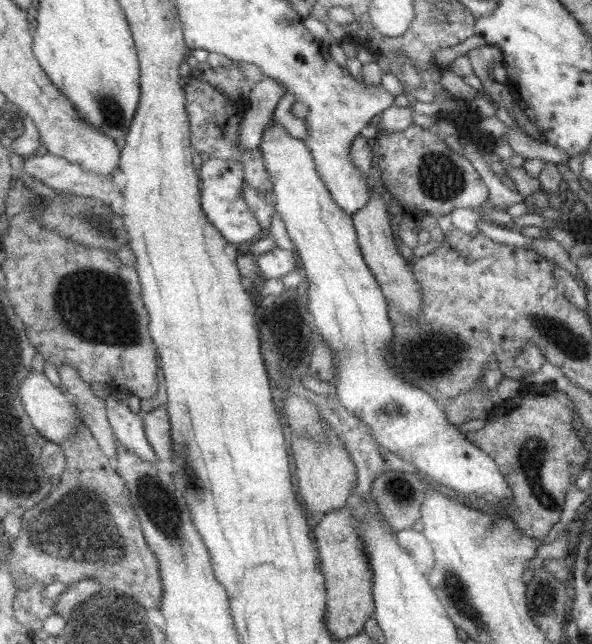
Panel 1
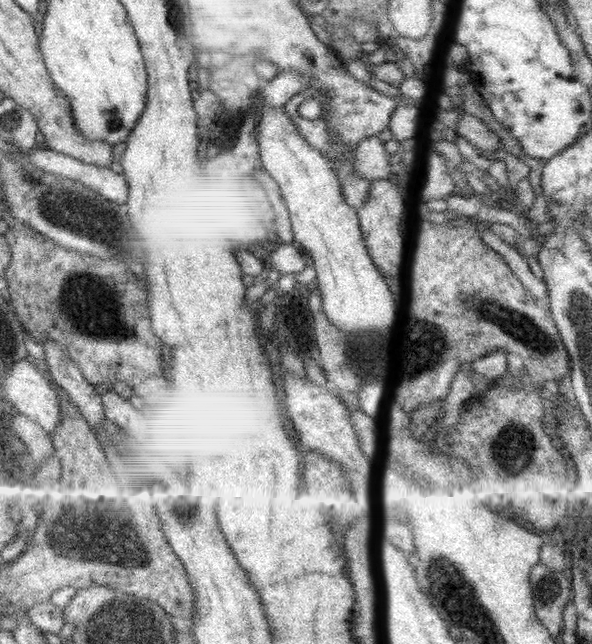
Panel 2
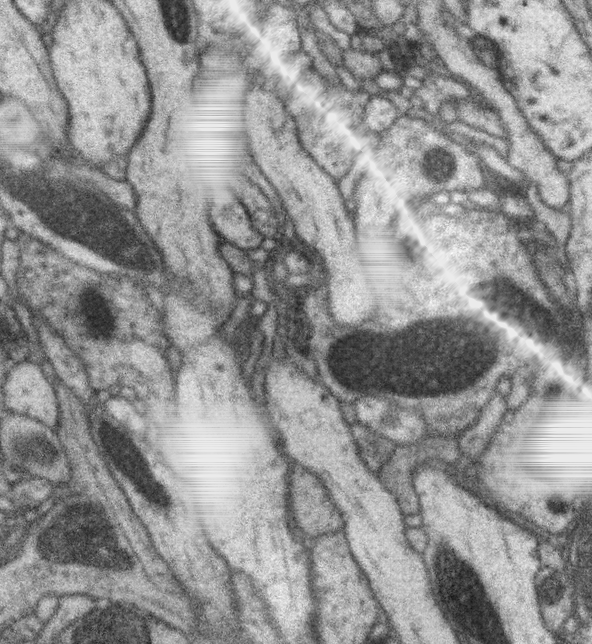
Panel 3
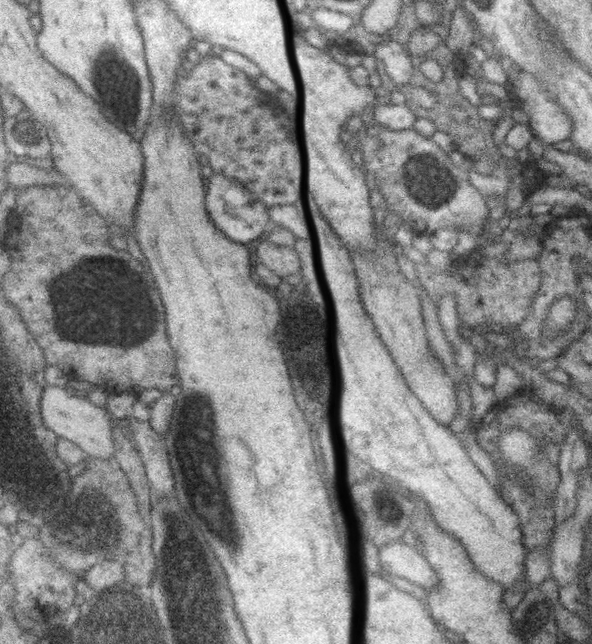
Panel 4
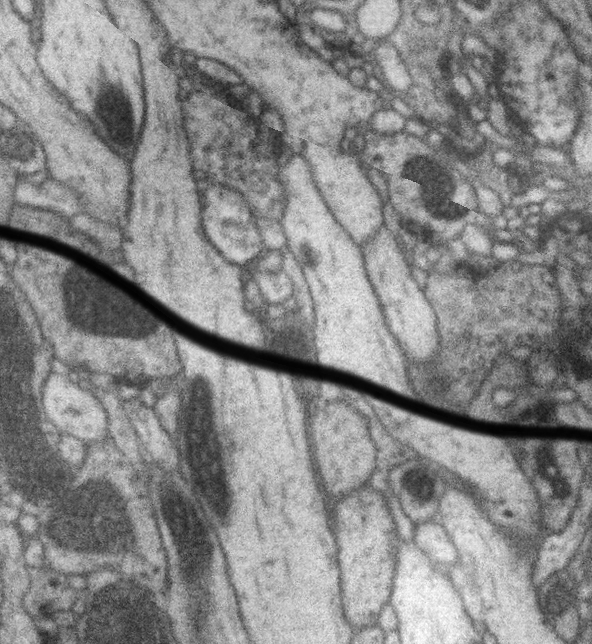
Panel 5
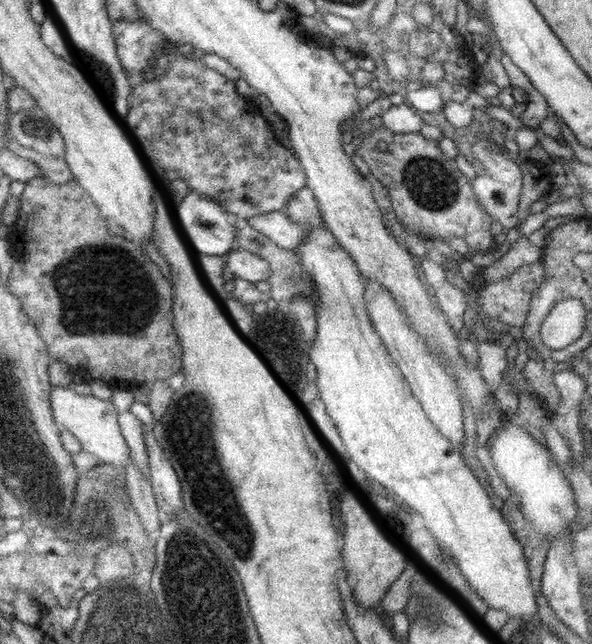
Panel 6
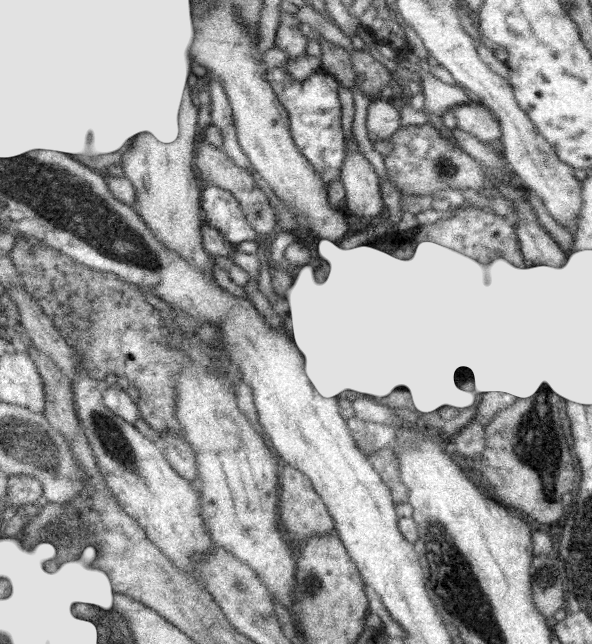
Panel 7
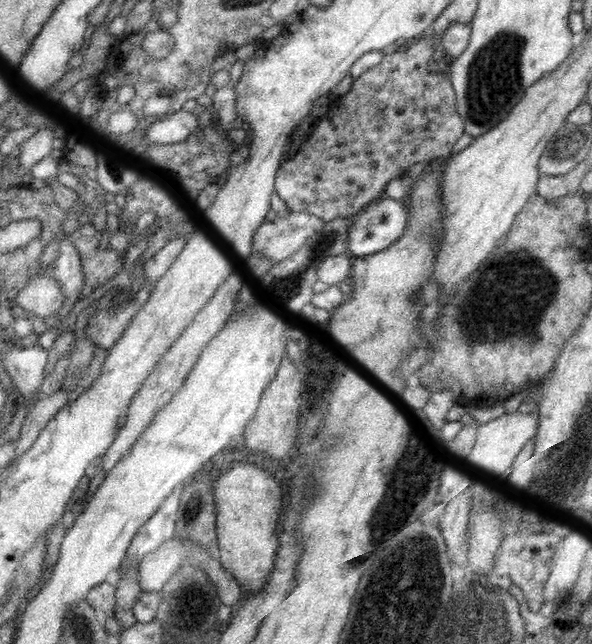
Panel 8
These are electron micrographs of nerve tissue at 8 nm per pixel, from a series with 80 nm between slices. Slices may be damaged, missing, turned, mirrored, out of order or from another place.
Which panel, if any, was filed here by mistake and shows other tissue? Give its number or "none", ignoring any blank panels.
none

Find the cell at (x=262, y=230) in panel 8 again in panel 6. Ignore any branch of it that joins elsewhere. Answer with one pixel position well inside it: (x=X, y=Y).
(x=285, y=234)

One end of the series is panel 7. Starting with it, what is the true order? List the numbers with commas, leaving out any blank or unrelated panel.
7, 3, 2, 1, 5, 4, 6, 8

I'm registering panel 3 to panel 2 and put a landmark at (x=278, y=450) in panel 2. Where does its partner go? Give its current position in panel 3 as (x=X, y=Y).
(x=271, y=455)

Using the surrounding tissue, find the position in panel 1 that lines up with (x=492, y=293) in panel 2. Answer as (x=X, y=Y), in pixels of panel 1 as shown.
(x=527, y=296)

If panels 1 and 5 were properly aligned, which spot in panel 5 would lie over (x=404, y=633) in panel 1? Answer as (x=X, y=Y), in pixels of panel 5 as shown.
(x=418, y=625)

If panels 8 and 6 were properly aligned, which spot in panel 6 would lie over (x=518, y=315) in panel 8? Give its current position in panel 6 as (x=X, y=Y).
(x=86, y=302)

